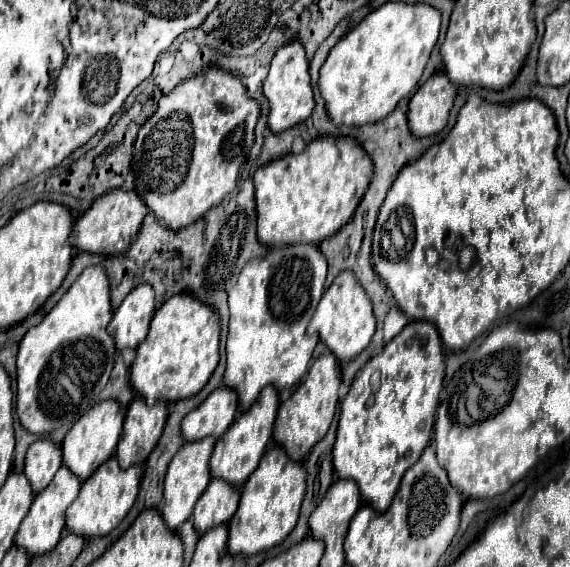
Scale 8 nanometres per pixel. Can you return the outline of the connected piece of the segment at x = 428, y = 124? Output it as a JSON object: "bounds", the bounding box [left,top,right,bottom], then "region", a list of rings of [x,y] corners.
{"bounds":[409,72,457,136],"region":[[[445,72],[433,74],[419,86],[409,102],[409,128],[419,136],[433,136],[447,124],[449,110],[457,96],[457,84],[451,84]]]}

